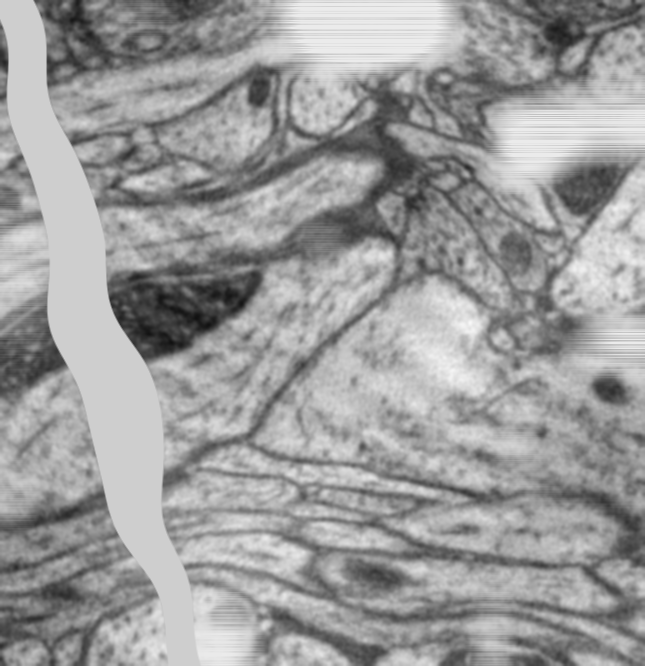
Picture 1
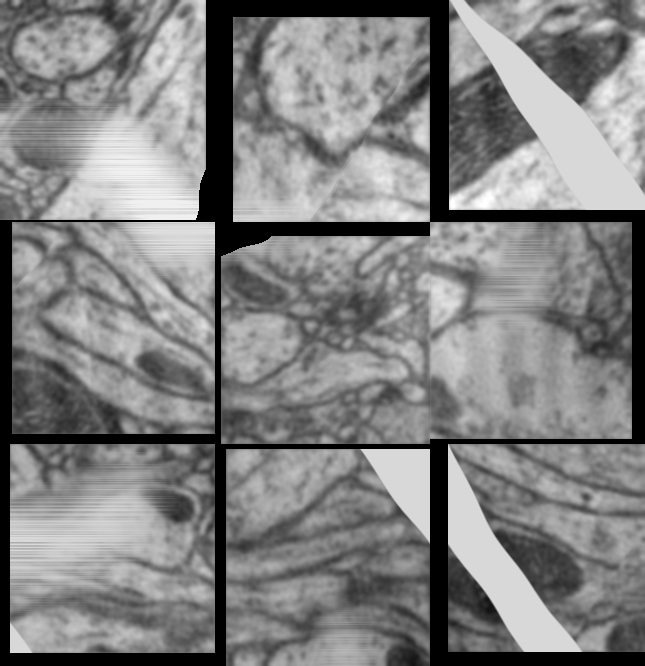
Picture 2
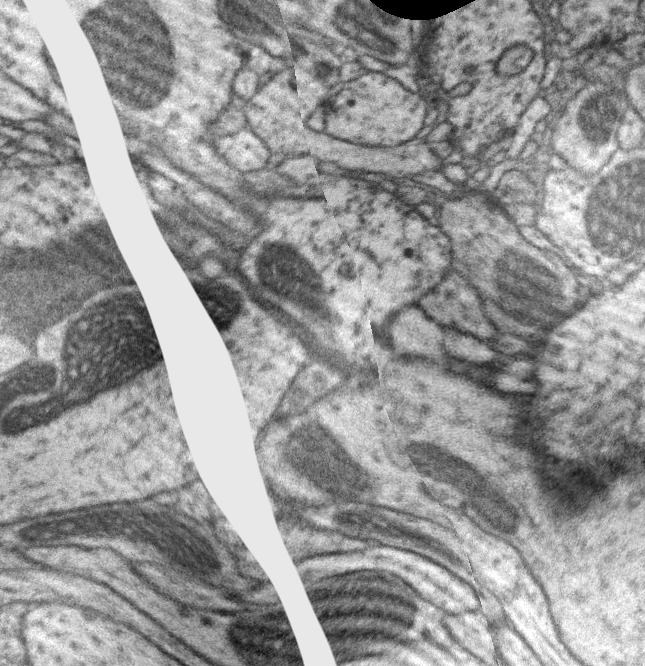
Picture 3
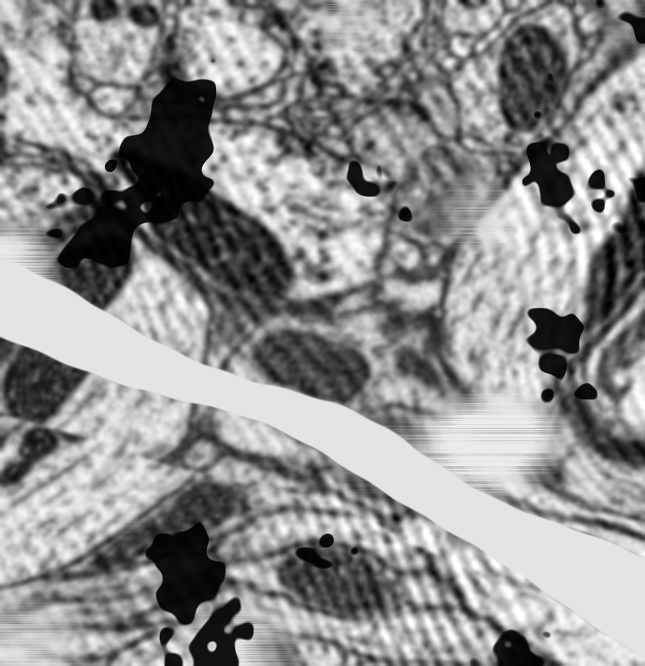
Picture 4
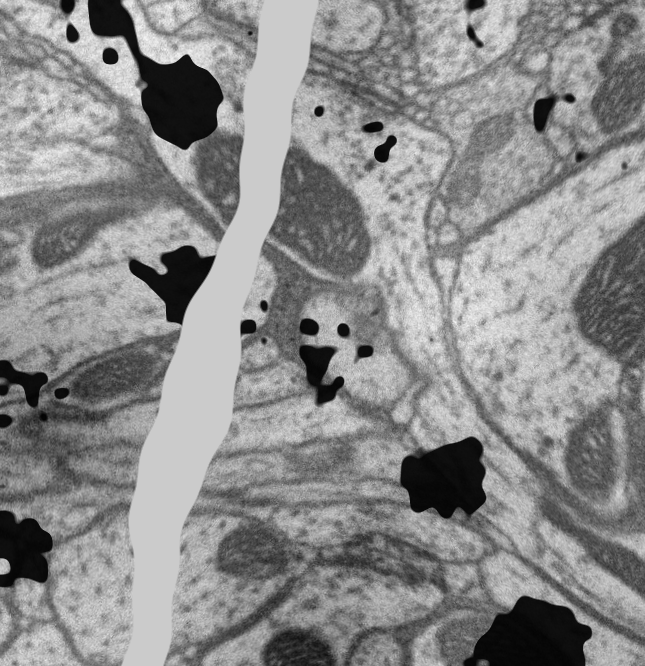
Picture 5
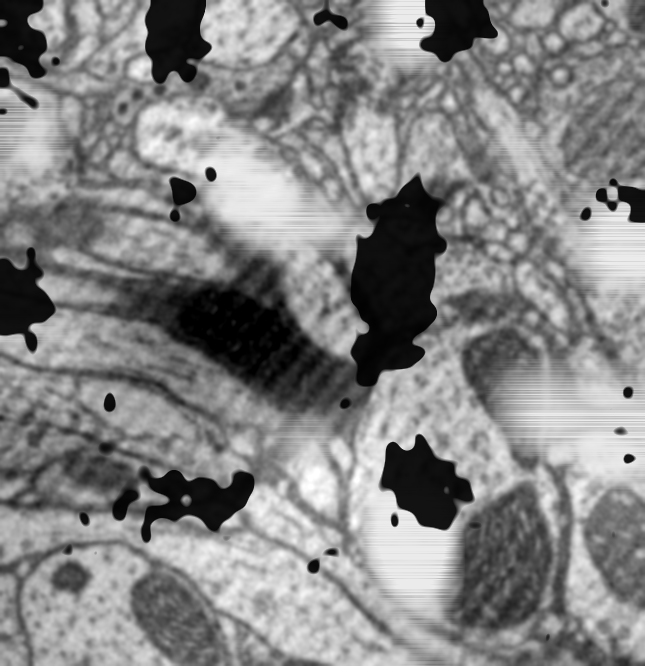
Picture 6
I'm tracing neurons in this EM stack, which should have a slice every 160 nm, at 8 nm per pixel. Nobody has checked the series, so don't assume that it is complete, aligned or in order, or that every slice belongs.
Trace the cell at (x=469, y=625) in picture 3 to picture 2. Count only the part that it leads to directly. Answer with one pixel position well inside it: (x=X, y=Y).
(x=87, y=270)

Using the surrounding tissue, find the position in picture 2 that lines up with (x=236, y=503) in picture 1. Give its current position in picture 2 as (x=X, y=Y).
(x=371, y=526)

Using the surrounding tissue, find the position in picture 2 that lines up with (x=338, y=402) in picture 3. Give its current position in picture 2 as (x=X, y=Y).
(x=467, y=344)

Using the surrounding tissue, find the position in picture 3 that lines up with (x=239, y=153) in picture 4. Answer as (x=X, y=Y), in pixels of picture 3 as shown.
(x=346, y=200)

